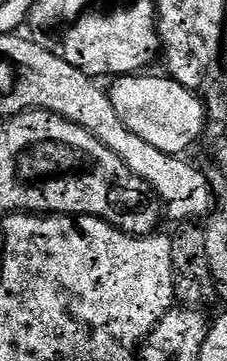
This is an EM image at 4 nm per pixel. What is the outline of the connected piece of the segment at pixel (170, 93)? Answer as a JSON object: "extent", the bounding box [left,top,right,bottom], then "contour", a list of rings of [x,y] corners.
{"extent":[107,74,209,155],"contour":[[[151,74],[116,77],[107,92],[113,108],[133,134],[157,147],[157,150],[171,155],[184,155],[205,128],[209,118],[206,105],[192,89],[181,86],[171,77],[147,75]]]}

